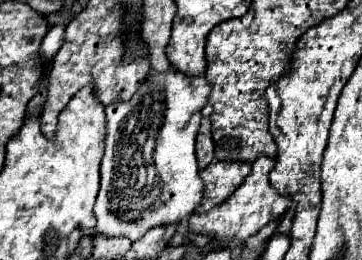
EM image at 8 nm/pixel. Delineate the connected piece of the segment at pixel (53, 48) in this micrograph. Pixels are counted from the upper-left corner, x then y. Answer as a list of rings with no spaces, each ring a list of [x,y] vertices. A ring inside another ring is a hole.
[[[56,25],[46,33],[46,37],[40,45],[44,59],[52,59],[56,55],[56,51],[60,49],[60,43],[62,43],[62,35],[64,35],[64,25]]]

